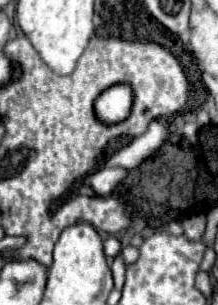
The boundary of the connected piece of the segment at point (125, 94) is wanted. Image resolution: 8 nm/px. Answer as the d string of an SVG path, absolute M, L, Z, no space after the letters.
M114 84L94 102L94 114L106 124L116 124L126 120L132 108L132 88L128 84Z

